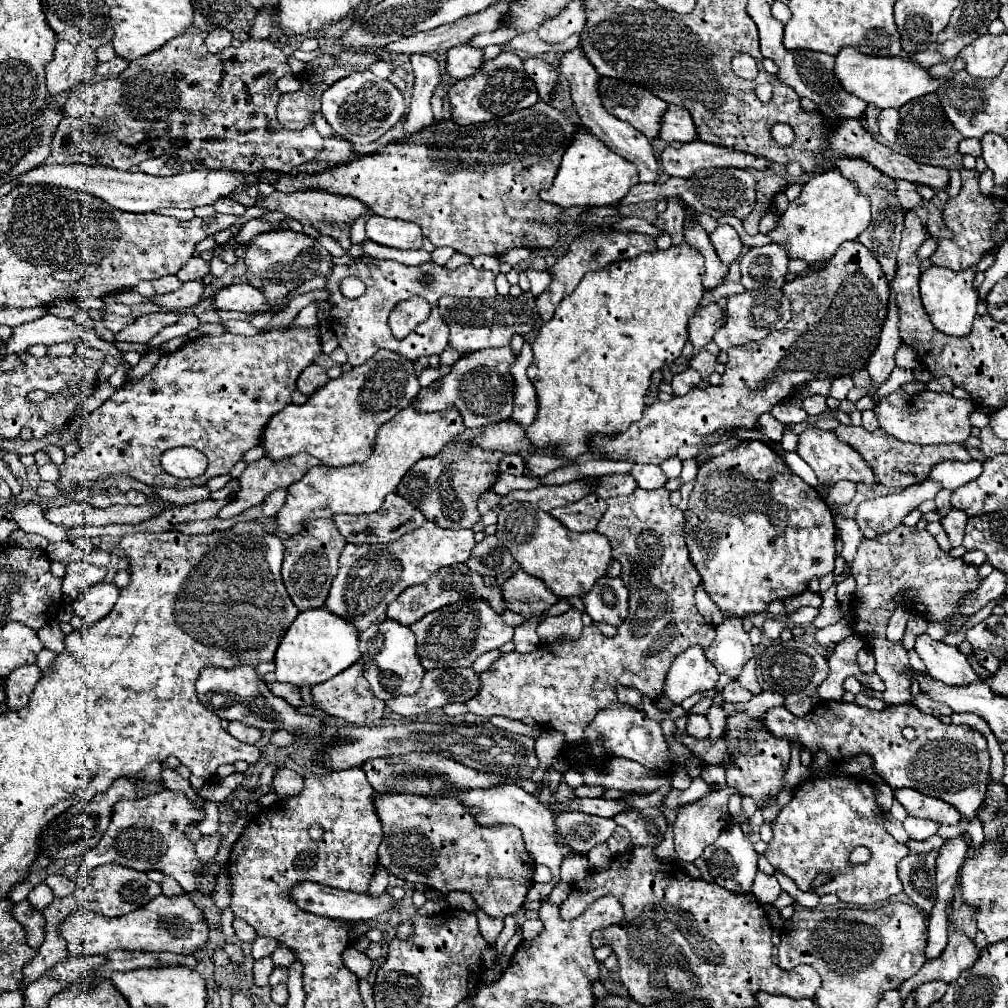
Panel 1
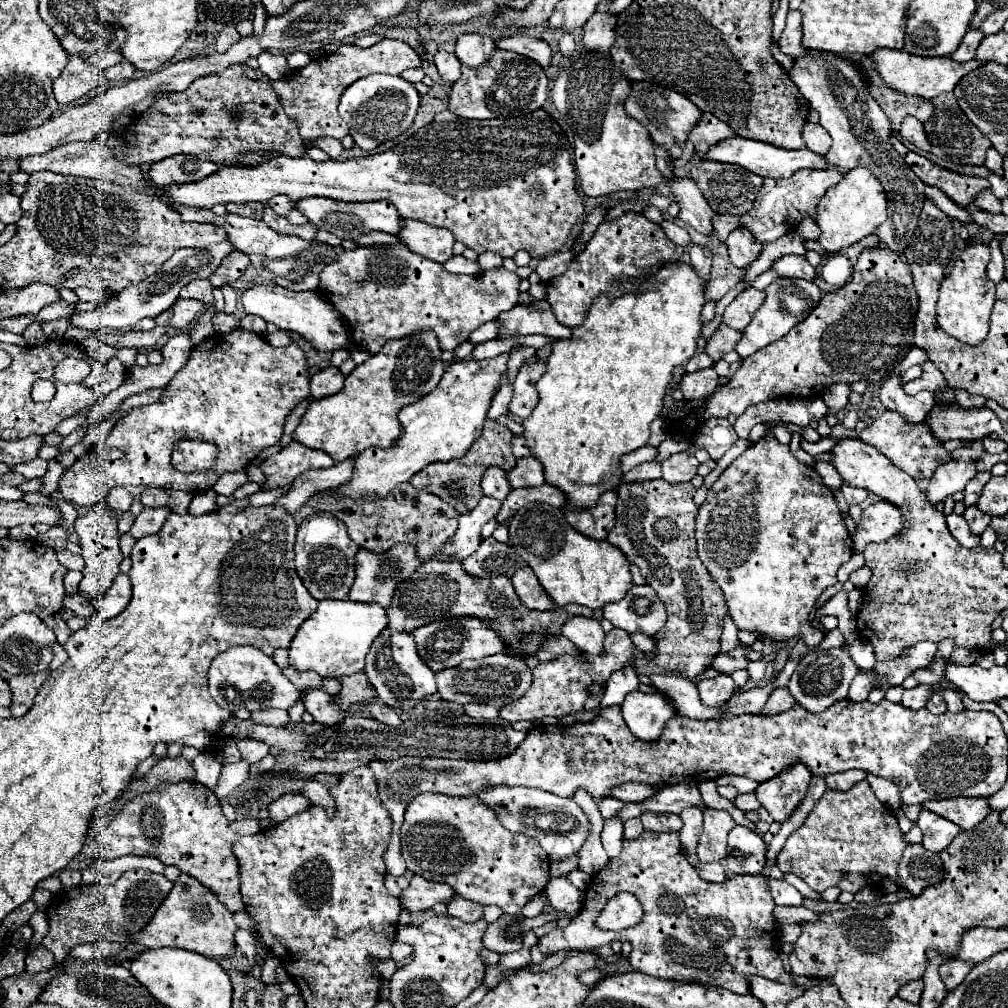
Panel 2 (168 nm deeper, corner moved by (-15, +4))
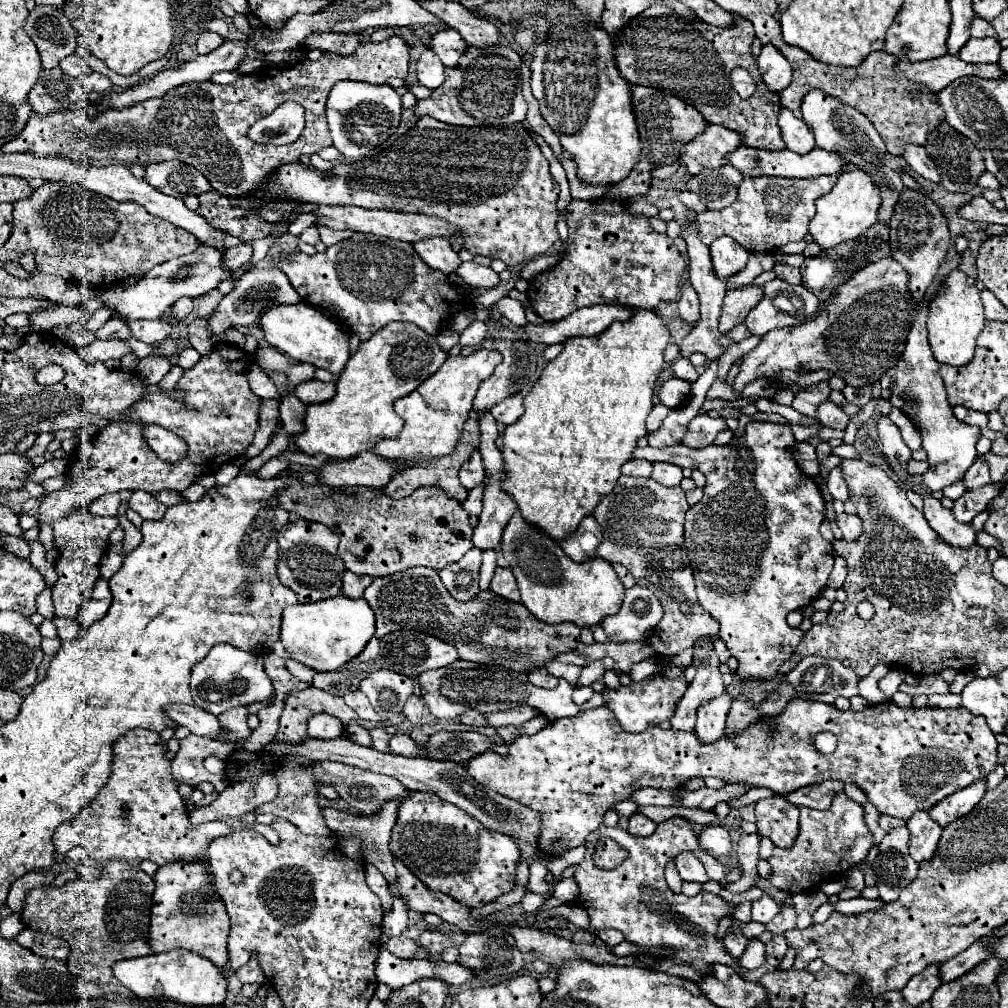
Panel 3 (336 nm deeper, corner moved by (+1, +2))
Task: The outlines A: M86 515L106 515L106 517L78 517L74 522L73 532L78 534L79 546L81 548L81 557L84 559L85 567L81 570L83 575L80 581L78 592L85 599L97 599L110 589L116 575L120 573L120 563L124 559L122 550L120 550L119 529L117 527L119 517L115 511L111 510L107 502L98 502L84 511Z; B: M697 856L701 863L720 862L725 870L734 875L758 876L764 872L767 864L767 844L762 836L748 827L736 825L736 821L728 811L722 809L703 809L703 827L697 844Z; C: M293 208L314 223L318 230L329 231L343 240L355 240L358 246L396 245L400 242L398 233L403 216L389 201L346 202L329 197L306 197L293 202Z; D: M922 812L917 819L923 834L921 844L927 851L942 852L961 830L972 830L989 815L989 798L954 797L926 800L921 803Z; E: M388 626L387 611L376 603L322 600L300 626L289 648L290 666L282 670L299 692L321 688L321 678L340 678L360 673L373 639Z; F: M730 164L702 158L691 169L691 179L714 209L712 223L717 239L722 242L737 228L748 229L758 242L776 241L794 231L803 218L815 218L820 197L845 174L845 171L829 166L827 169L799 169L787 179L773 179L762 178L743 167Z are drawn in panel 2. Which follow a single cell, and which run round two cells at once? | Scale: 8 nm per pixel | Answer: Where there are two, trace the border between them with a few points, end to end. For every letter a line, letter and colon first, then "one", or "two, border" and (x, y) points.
A: one
B: two, border (735, 824), (726, 837), (725, 855), (720, 860)
C: two, border (397, 236), (384, 231), (371, 230), (354, 239)
D: two, border (922, 810), (931, 810), (935, 814), (951, 820), (961, 829)
E: two, border (290, 666), (300, 671), (312, 670), (320, 678)
F: two, border (764, 178), (753, 205), (746, 212), (741, 214), (715, 213)

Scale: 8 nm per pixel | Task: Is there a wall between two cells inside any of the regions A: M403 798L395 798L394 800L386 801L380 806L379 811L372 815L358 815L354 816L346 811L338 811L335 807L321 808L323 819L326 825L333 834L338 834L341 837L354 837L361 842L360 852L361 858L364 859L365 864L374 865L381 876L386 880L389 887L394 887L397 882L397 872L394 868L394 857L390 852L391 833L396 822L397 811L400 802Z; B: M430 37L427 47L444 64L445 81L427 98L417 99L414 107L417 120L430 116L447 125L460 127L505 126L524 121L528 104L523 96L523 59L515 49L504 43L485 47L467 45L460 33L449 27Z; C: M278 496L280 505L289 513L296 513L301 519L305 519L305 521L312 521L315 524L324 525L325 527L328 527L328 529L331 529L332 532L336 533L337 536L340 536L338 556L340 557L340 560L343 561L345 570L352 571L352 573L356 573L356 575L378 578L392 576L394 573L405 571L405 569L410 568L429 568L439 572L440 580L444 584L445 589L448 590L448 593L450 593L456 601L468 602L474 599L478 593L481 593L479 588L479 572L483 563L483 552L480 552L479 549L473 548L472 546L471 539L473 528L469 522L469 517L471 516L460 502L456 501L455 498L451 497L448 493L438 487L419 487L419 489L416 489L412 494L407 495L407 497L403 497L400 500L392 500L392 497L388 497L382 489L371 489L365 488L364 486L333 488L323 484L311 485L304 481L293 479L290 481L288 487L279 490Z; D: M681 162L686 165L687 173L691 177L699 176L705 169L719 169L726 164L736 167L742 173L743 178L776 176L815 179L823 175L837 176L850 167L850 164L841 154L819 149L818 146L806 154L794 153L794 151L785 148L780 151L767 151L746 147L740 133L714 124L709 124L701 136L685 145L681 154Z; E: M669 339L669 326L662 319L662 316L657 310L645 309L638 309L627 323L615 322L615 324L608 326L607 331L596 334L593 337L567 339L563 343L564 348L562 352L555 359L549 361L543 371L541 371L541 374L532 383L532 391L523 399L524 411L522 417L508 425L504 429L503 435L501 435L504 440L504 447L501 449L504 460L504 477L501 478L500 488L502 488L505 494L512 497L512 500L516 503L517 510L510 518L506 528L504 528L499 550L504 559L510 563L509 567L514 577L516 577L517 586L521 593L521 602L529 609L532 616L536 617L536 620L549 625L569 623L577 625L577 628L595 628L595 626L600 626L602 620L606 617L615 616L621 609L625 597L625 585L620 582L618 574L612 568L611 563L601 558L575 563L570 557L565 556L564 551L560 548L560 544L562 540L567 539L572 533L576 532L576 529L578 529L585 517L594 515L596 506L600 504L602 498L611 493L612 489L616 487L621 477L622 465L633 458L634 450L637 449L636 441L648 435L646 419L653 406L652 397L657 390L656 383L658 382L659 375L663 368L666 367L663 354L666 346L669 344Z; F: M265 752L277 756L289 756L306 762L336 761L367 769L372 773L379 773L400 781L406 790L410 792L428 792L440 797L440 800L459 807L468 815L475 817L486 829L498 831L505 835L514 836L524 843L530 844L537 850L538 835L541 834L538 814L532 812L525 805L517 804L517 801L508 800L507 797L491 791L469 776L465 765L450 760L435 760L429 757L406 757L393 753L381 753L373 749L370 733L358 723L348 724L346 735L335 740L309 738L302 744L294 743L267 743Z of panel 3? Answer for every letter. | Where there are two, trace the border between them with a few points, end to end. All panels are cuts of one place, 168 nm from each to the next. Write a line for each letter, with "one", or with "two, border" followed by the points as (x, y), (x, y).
A: one
B: two, border (468, 45), (454, 65), (445, 67)
C: two, border (473, 548), (455, 562), (446, 564), (438, 571)
D: two, border (742, 143), (726, 157), (729, 163)
E: two, border (517, 509), (524, 520), (545, 532), (559, 544)
F: two, border (346, 734), (350, 740), (372, 748)

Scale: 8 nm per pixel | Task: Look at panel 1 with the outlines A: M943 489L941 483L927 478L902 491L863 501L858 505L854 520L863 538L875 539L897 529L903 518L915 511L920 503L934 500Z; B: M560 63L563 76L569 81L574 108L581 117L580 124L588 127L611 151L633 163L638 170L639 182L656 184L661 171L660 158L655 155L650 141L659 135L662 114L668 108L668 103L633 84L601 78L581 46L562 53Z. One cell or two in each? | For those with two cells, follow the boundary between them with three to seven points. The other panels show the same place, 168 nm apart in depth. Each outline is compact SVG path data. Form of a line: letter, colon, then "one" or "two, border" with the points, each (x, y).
A: one
B: two, border (602, 78), (598, 82), (598, 91), (604, 108), (640, 130), (650, 140)

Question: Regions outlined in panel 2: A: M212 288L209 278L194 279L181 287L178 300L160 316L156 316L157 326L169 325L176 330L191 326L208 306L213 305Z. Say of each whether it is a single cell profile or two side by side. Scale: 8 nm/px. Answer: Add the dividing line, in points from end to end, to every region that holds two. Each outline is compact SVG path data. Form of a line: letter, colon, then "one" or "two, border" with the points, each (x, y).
A: two, border (179, 298), (198, 298), (207, 306)

